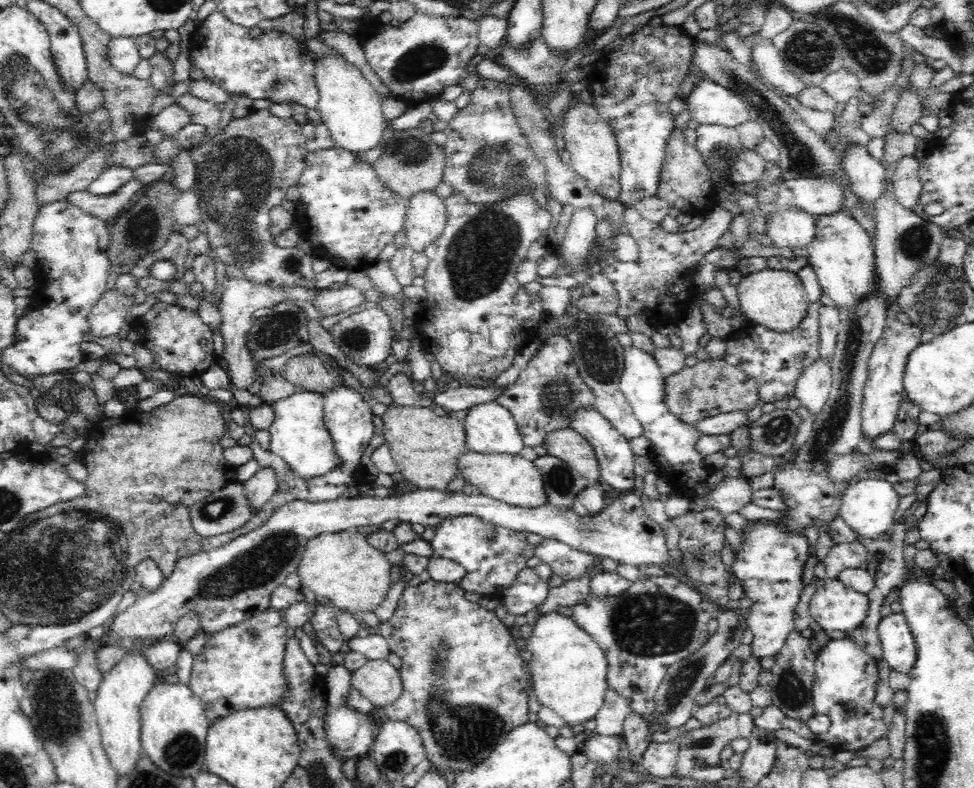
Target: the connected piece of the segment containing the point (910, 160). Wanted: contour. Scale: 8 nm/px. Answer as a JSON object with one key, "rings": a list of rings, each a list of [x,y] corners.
{"rings":[[[914,155],[903,156],[897,162],[893,174],[894,195],[903,208],[913,210],[919,202],[922,181],[919,177],[919,161]]]}

